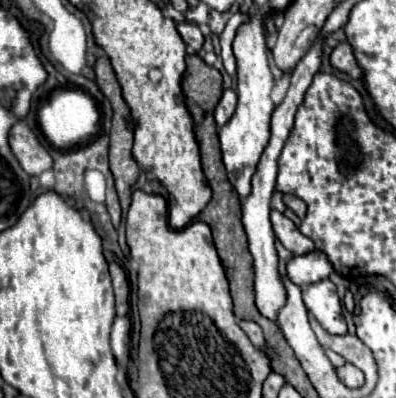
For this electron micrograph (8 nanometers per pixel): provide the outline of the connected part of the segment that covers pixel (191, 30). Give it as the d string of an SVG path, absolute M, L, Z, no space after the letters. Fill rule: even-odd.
M181 22L181 24L177 24L177 32L181 34L181 38L185 40L185 44L193 52L199 52L203 48L205 38L203 38L203 34L201 34L201 30L199 30L197 24L193 24L193 22Z

